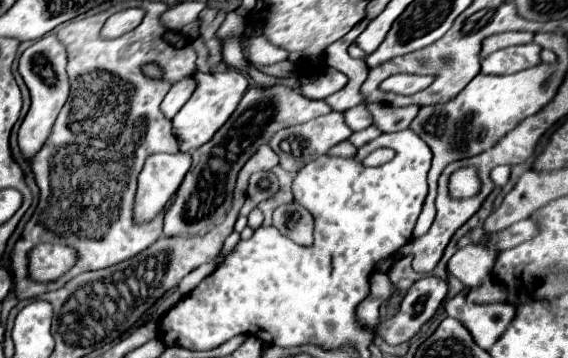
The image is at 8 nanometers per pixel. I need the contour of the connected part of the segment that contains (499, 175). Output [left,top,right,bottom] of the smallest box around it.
[491,167,511,187]

